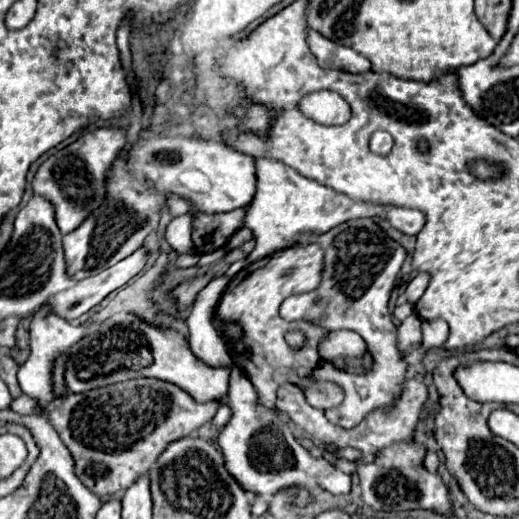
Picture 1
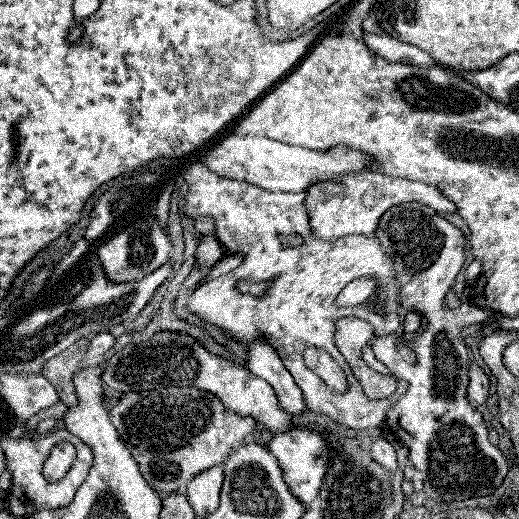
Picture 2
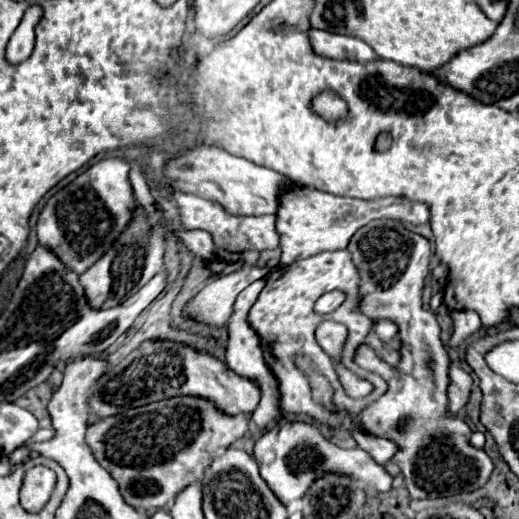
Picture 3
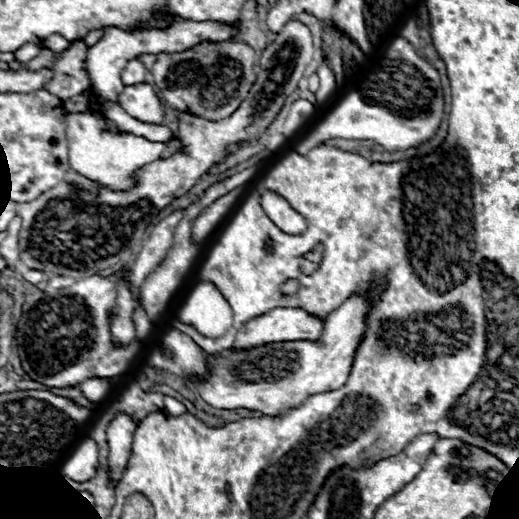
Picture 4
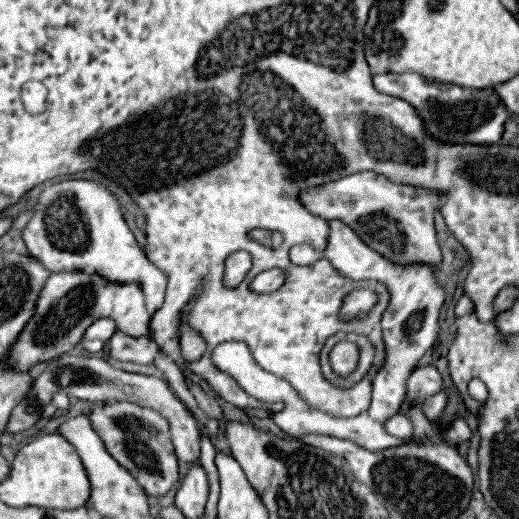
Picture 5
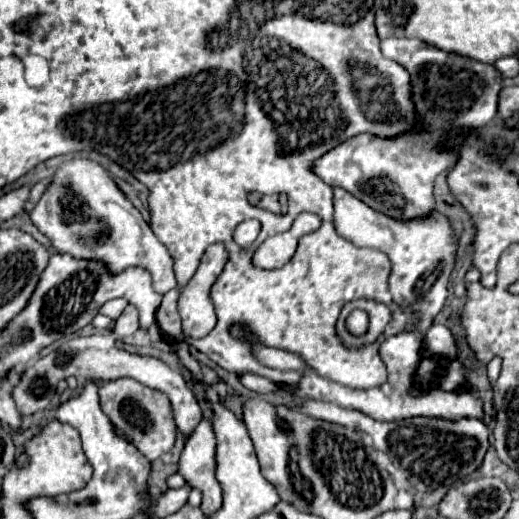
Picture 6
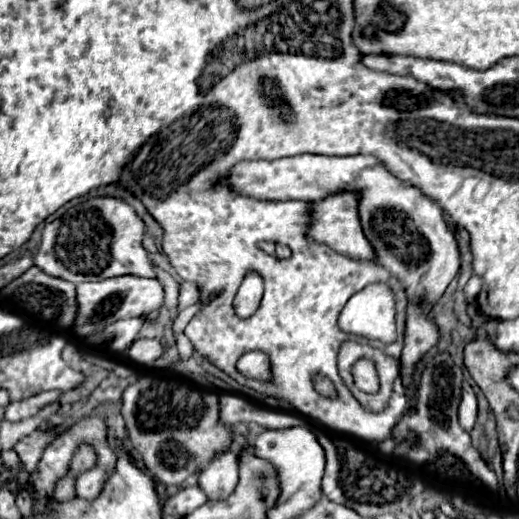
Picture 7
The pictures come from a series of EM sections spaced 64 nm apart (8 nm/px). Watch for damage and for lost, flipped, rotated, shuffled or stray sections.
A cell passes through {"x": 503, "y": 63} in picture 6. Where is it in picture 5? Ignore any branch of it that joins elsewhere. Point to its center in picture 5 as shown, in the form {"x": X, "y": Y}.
{"x": 516, "y": 95}

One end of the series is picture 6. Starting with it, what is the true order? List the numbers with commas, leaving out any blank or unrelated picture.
6, 5, 4, 7, 2, 3, 1

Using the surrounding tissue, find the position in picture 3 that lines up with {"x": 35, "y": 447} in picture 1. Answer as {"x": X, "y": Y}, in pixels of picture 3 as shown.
{"x": 69, "y": 474}

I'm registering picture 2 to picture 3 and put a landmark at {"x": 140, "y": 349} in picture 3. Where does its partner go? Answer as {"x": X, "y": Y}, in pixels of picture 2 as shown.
{"x": 155, "y": 328}

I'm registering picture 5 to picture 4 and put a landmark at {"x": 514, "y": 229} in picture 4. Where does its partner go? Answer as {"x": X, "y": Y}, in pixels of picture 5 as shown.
{"x": 156, "y": 64}

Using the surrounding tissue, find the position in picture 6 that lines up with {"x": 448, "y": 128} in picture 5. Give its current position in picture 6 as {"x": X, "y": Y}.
{"x": 449, "y": 98}

